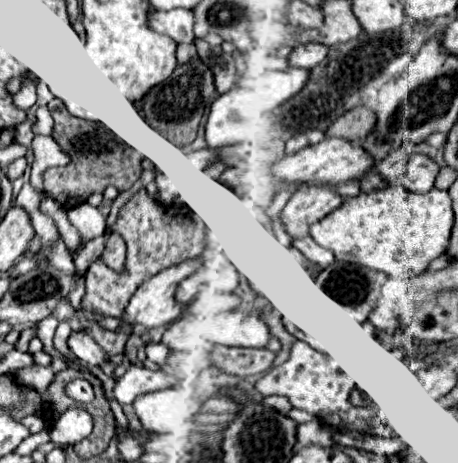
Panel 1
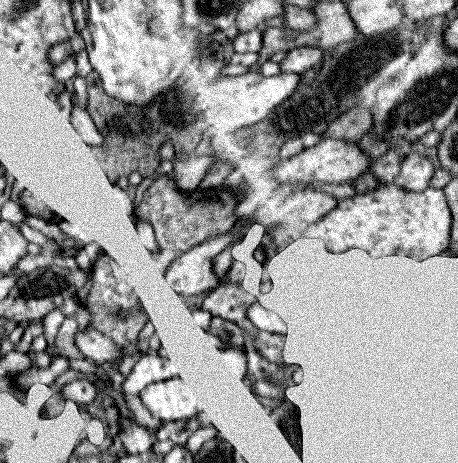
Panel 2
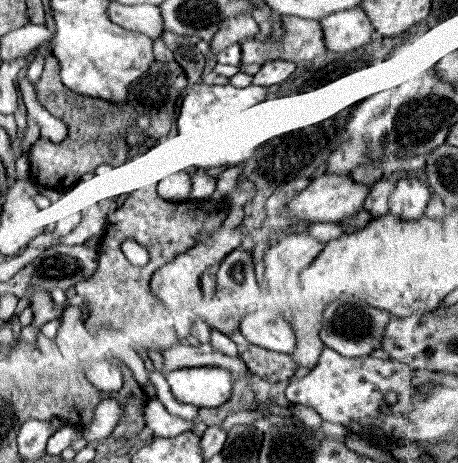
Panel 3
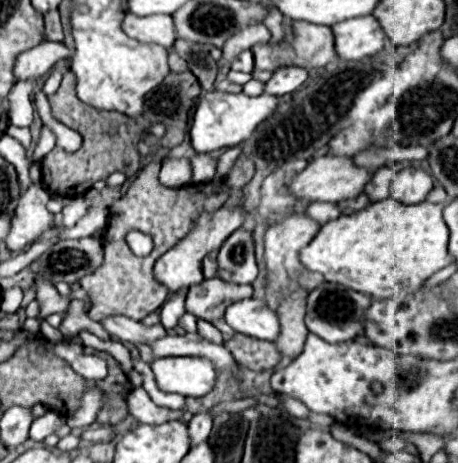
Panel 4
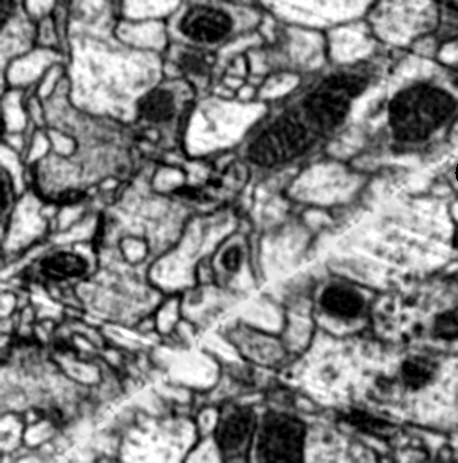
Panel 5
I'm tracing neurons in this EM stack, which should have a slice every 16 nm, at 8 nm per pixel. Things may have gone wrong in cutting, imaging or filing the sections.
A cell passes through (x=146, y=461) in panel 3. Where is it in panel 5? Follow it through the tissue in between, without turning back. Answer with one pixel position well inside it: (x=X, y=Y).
(x=154, y=451)

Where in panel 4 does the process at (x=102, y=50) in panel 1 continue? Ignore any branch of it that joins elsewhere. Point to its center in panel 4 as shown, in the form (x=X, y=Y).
(x=114, y=73)

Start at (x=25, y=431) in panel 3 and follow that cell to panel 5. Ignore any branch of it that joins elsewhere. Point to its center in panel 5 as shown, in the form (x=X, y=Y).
(x=9, y=431)

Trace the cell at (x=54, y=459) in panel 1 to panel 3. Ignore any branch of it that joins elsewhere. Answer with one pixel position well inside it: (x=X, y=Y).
(x=85, y=457)

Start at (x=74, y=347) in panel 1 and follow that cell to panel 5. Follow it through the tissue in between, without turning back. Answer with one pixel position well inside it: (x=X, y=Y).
(x=130, y=339)

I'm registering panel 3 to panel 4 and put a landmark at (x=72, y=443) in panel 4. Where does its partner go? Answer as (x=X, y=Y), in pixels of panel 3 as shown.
(x=88, y=457)

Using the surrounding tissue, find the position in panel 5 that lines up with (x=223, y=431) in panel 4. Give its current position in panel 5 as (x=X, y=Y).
(x=229, y=426)

